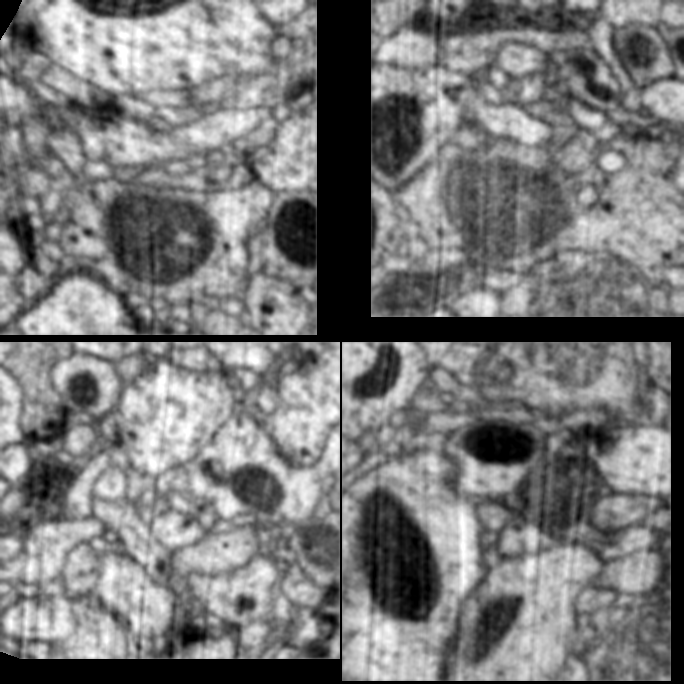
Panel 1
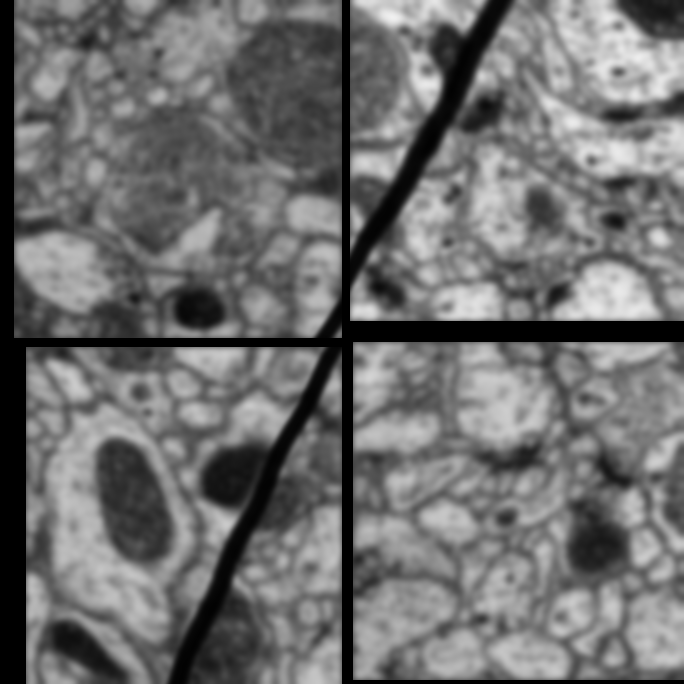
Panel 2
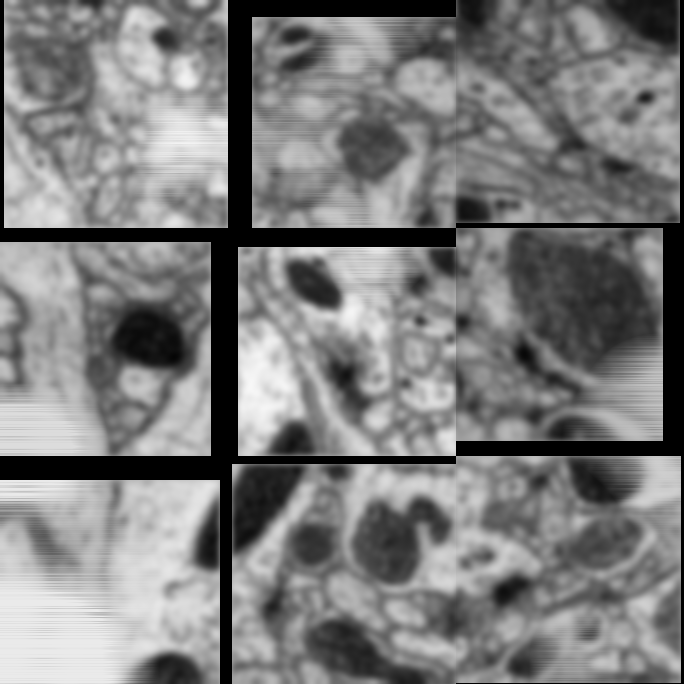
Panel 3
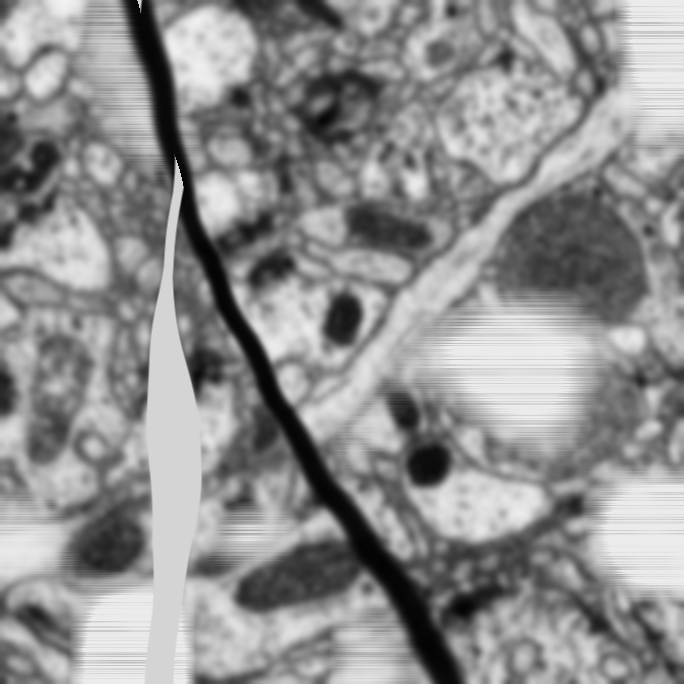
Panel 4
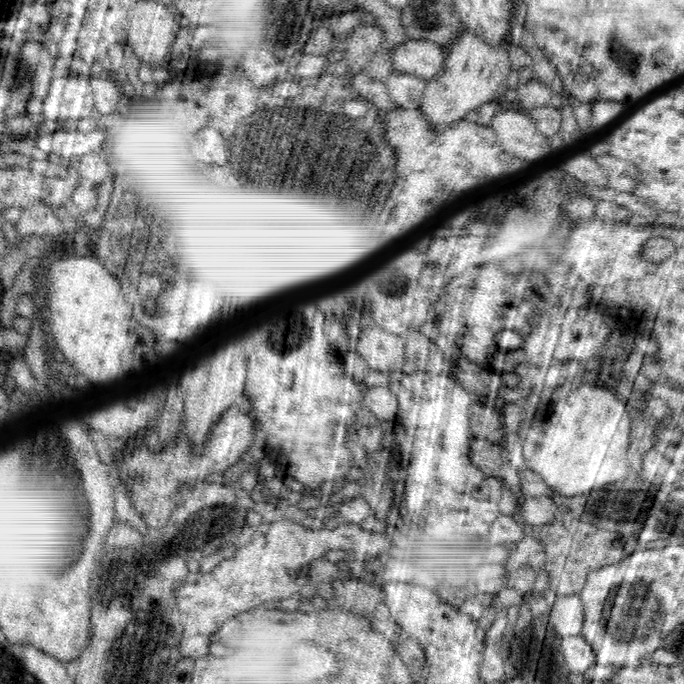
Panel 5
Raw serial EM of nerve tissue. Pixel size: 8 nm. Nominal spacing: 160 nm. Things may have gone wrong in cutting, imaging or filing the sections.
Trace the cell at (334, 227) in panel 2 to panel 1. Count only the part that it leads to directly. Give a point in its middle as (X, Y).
(478, 308)

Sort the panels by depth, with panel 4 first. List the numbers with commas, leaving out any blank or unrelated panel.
4, 5, 2, 1, 3

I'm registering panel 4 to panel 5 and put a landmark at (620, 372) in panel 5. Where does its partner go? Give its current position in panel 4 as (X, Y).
(259, 17)

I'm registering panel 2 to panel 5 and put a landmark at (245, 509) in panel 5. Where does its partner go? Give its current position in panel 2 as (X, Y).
(303, 483)

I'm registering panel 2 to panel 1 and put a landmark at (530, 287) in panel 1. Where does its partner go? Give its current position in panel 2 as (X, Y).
(250, 168)

